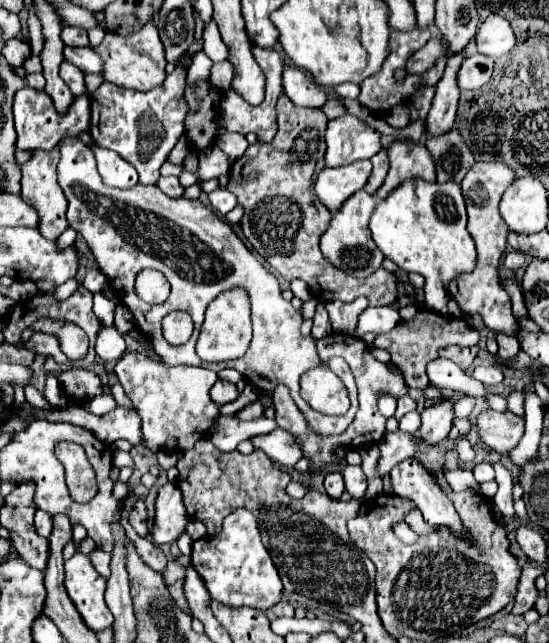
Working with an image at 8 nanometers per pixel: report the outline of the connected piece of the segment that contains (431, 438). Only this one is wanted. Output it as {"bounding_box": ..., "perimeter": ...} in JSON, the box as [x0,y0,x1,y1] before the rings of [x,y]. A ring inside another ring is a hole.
{"bounding_box":[420,400,454,444],"perimeter":[[[440,400],[422,412],[420,438],[424,444],[440,444],[448,438],[454,422],[454,402]]]}

